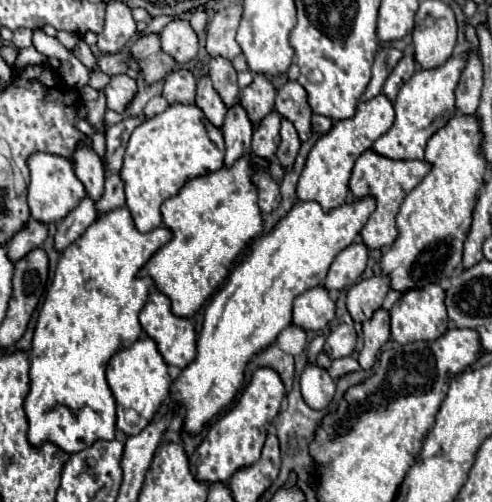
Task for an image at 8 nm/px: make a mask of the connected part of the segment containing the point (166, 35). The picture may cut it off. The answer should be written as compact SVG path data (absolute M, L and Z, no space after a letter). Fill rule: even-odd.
M176 17L174 21L170 21L162 29L160 39L162 39L162 49L168 55L172 55L178 63L186 63L194 59L198 53L198 35L190 27L190 23L182 17Z

